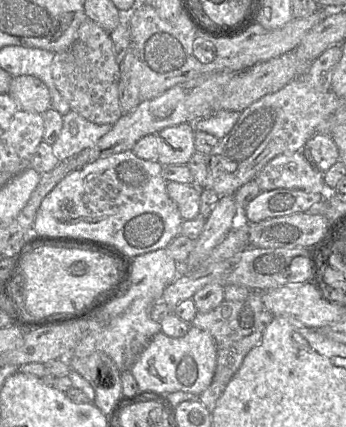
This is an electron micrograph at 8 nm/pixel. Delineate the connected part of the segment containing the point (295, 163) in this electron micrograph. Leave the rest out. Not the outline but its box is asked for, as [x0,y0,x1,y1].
[254,150,326,192]

